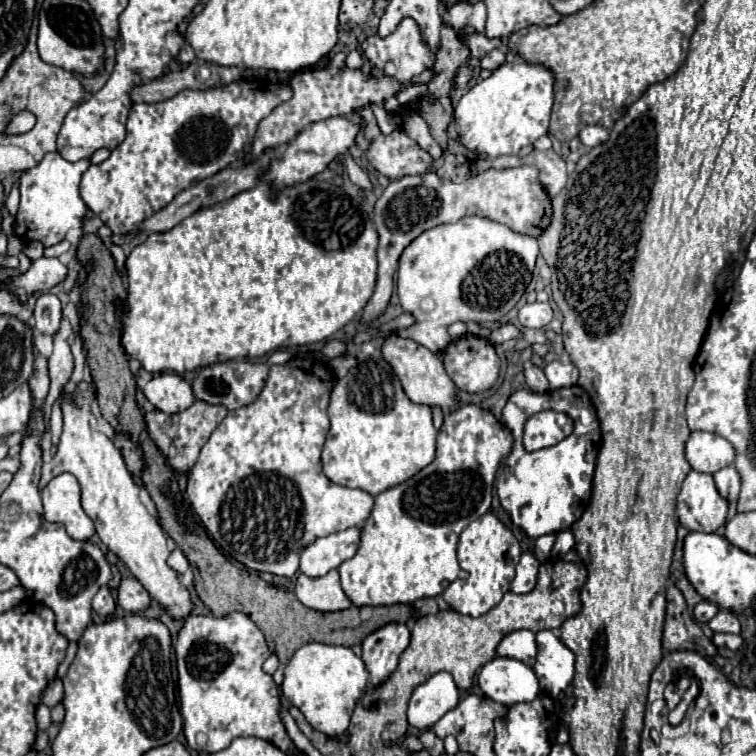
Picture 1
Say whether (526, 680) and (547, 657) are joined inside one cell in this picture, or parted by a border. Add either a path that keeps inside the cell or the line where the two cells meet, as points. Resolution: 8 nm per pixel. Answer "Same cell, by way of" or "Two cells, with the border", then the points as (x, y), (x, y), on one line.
Two cells, with the border (533, 667), (536, 677), (539, 681), (539, 686), (541, 687), (540, 693)

